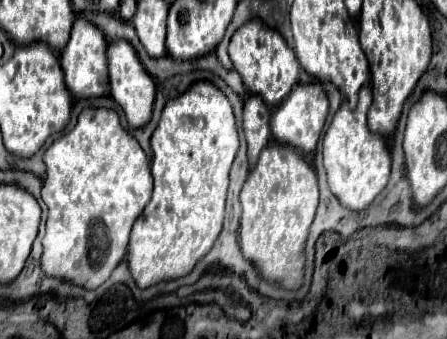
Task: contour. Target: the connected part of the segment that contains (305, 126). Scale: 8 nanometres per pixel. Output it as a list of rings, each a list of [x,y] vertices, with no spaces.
[[[297,84],[291,90],[291,94],[271,114],[273,138],[279,140],[281,144],[295,146],[303,154],[313,152],[319,140],[319,134],[325,126],[327,110],[329,110],[329,100],[325,96],[325,90],[319,84]]]

